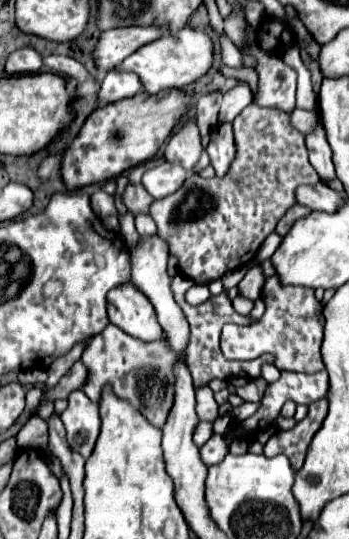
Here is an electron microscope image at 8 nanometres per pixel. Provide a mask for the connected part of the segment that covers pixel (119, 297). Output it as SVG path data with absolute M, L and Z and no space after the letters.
M131 281L109 291L107 313L113 325L141 341L155 341L163 333L151 301Z

